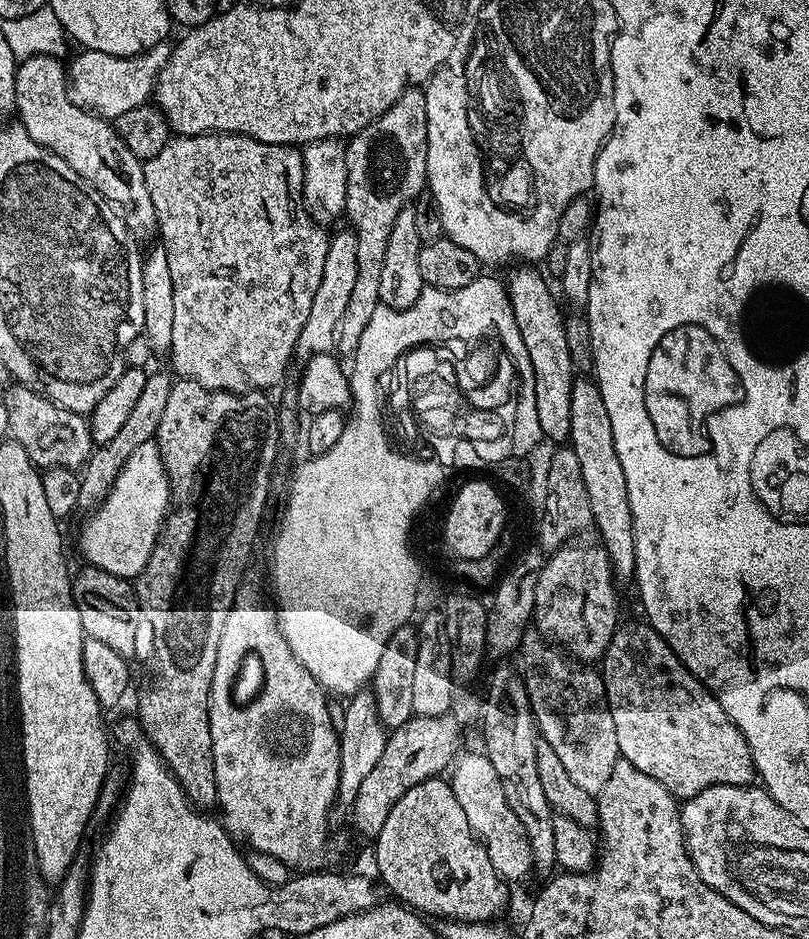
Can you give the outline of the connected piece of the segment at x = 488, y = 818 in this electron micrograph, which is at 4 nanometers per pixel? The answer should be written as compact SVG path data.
M480 750L466 752L450 768L454 798L458 798L458 803L466 814L466 822L470 822L472 833L483 844L486 854L490 854L490 862L498 875L505 882L524 880L534 872L526 830L522 830L522 822L518 822L514 810L510 810L510 802L506 802L506 794L502 791L502 782L498 782L498 774L494 766L490 766L490 758Z

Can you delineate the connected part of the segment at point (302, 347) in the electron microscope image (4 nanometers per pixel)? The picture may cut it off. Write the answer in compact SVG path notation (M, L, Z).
M350 230L332 232L326 250L326 267L322 269L322 282L318 282L318 291L310 302L310 314L306 318L306 326L302 326L302 334L296 343L296 352L301 357L331 353L336 343L338 321L346 314L346 306L350 303L350 294L354 290L354 282L358 278L358 238Z

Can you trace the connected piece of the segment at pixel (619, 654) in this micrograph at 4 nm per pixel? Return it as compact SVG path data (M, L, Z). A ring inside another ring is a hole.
M641 622L641 624L621 623L617 627L615 634L610 638L610 646L604 652L602 675L604 678L606 698L610 706L610 714L614 714L614 734L618 734L618 750L620 751L621 757L626 762L630 762L630 766L638 766L638 770L642 770L642 774L650 774L650 778L654 778L654 782L662 782L662 786L666 786L666 790L669 794L676 797L677 801L683 802L688 800L694 794L698 794L710 786L718 786L719 784L729 784L730 786L751 785L757 779L752 751L746 742L746 738L742 738L742 730L738 730L738 726L734 726L734 722L730 722L726 710L722 710L722 706L715 700L712 693L676 657L676 651L653 630L651 624L647 622Z

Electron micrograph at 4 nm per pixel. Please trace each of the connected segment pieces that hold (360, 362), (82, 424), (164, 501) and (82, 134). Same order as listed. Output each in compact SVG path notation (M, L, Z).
M482 274L470 282L470 286L462 286L462 290L453 292L425 286L422 294L418 294L418 302L406 310L383 306L374 310L366 331L350 357L350 376L360 376L360 380L375 380L398 355L419 349L416 348L419 344L436 346L436 336L476 336L476 328L496 328L496 332L504 336L504 344L512 348L518 370L531 371L530 354L526 354L522 334L518 334L518 322L508 300L505 281Z
M12 386L2 399L9 410L8 431L11 439L17 440L30 454L36 467L79 469L88 463L88 457L94 451L92 435L88 429L88 420L79 412L71 412L45 398L33 388Z
M155 440L142 442L130 462L122 466L122 474L114 482L110 494L91 513L80 532L80 548L89 565L115 576L135 578L144 571L146 562L160 537L160 529L170 511L168 476Z
M35 56L19 61L16 69L15 111L20 112L18 123L24 127L26 134L30 134L30 138L34 138L34 142L38 142L38 146L62 158L62 162L66 162L66 166L70 166L74 174L86 178L86 182L94 186L94 190L101 192L105 200L109 200L119 209L124 217L124 225L132 231L133 236L143 238L143 236L157 235L156 211L154 202L150 198L150 190L146 190L142 161L134 154L130 154L126 142L122 142L122 138L109 121L87 112L85 108L80 108L73 102L68 92L68 74L63 59L55 56Z

